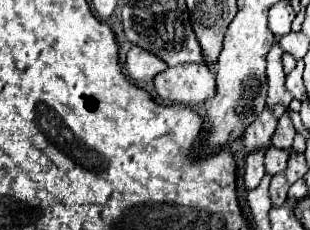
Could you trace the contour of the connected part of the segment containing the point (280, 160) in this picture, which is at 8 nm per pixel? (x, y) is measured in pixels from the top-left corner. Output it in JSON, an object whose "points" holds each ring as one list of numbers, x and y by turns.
{"points":[[270,147,266,151,266,157,264,157,264,167,266,167,266,173,268,175,276,175,280,171,286,169,286,161,288,161,288,151,284,149,276,149,276,147]]}

